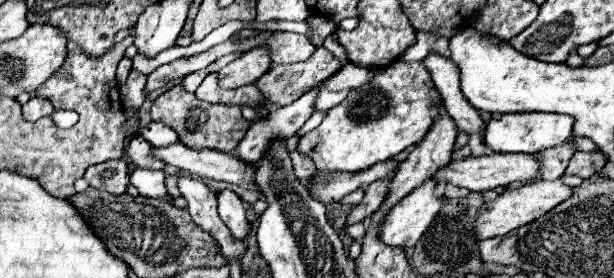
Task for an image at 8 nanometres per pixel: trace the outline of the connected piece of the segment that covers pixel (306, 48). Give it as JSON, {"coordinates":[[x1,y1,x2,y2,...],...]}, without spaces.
{"coordinates":[[276,33,266,41,266,45,272,51,272,61,284,65,310,59,310,55,316,51,316,45,306,35,298,33]]}

